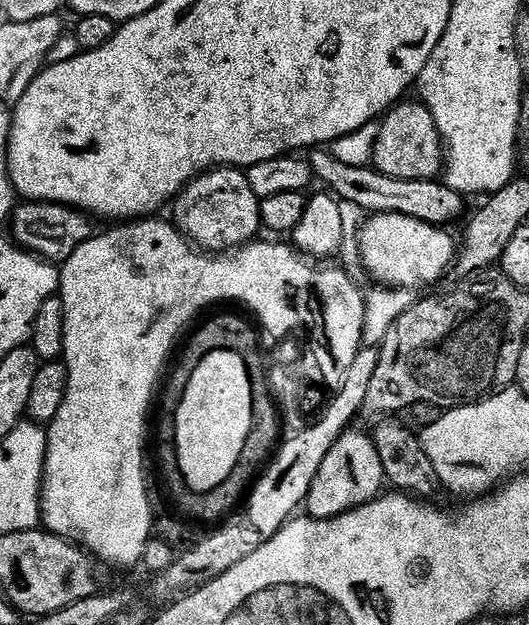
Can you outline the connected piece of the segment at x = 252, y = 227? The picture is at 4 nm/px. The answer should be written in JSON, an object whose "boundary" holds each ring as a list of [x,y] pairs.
{"boundary":[[[216,167],[199,174],[195,180],[179,192],[178,197],[174,198],[175,217],[173,216],[173,221],[179,232],[191,242],[192,246],[219,255],[224,251],[234,251],[256,240],[258,233],[255,232],[260,232],[261,229],[259,223],[260,200],[260,197],[253,195],[253,187],[249,187],[249,179],[244,170],[234,167]]]}

